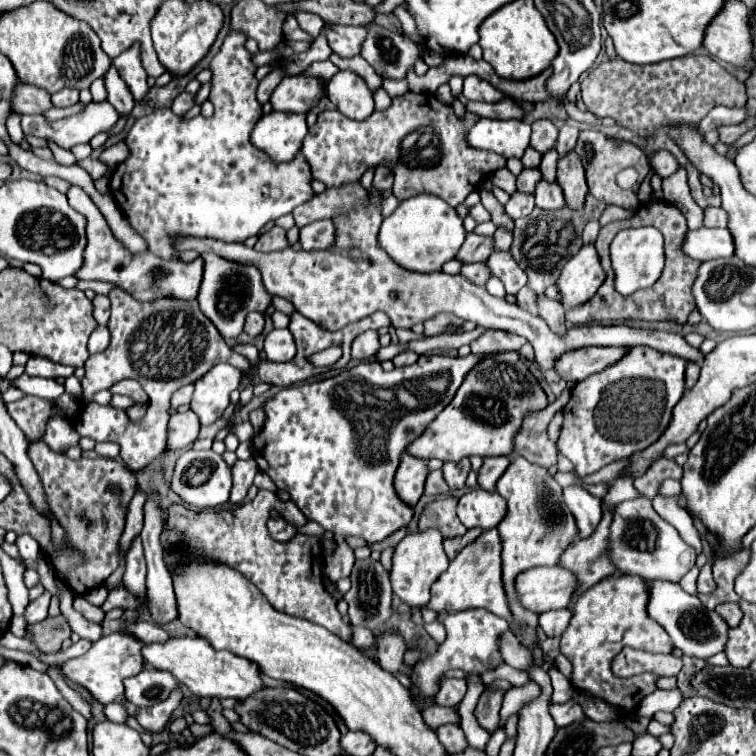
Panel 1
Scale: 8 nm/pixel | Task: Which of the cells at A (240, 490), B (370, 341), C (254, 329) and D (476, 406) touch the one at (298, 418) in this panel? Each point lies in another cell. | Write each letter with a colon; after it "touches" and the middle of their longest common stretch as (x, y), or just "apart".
A: touches (256, 463)
B: touches (365, 360)
C: apart
D: touches (445, 406)

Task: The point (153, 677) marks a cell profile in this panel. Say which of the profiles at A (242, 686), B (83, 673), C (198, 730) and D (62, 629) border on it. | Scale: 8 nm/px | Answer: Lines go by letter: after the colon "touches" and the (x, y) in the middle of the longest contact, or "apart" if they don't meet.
A: touches (165, 671)
B: touches (130, 677)
C: apart
D: apart

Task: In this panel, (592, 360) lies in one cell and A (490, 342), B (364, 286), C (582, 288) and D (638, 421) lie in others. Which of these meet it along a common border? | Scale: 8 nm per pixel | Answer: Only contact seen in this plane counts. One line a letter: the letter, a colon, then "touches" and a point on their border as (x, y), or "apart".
A: apart
B: touches (589, 346)
C: apart
D: touches (604, 369)

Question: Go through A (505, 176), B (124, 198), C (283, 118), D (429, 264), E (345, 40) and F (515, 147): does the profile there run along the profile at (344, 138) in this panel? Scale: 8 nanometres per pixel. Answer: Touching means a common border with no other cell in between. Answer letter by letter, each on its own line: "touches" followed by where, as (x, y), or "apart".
A: touches (496, 171)
B: touches (308, 162)
C: touches (303, 138)
D: touches (430, 193)
E: apart
F: touches (481, 149)

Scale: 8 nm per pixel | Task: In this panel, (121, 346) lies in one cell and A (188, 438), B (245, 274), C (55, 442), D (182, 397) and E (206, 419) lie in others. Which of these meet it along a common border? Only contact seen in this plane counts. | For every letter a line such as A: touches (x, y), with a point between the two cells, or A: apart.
A: touches (166, 431)
B: touches (209, 319)
C: touches (76, 430)
D: touches (176, 391)
E: touches (227, 363)

